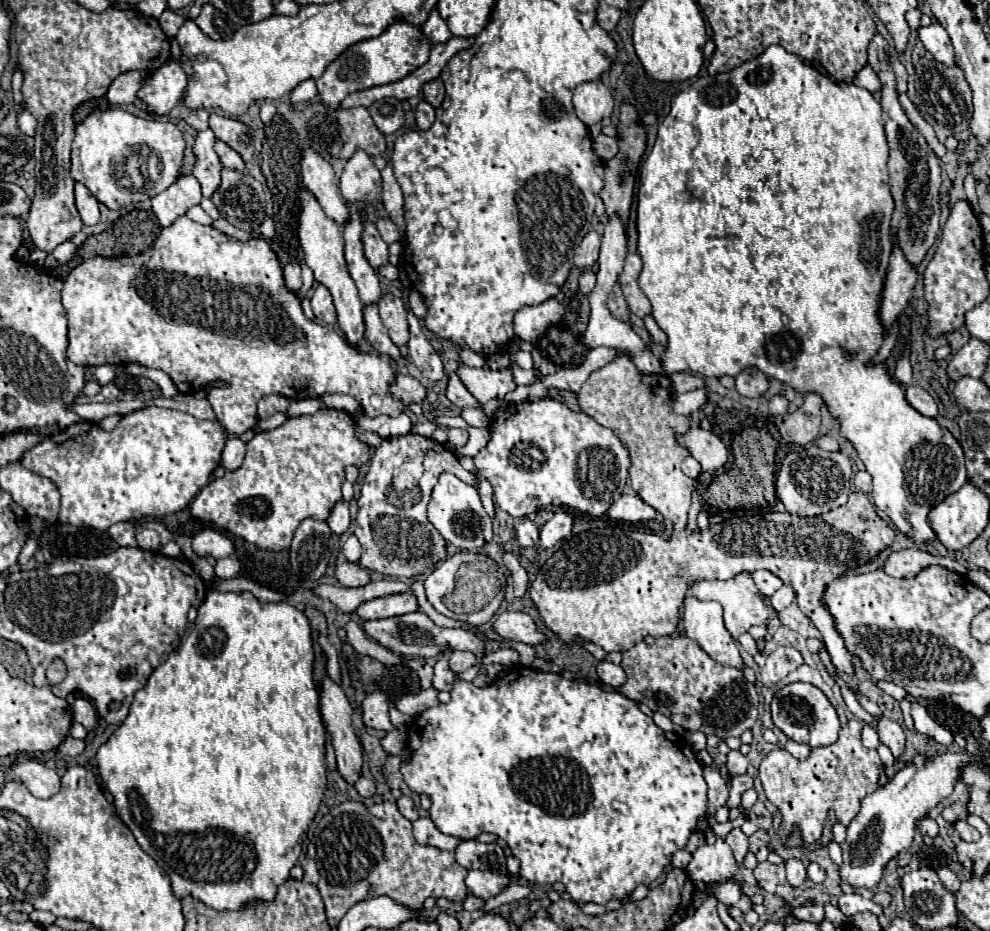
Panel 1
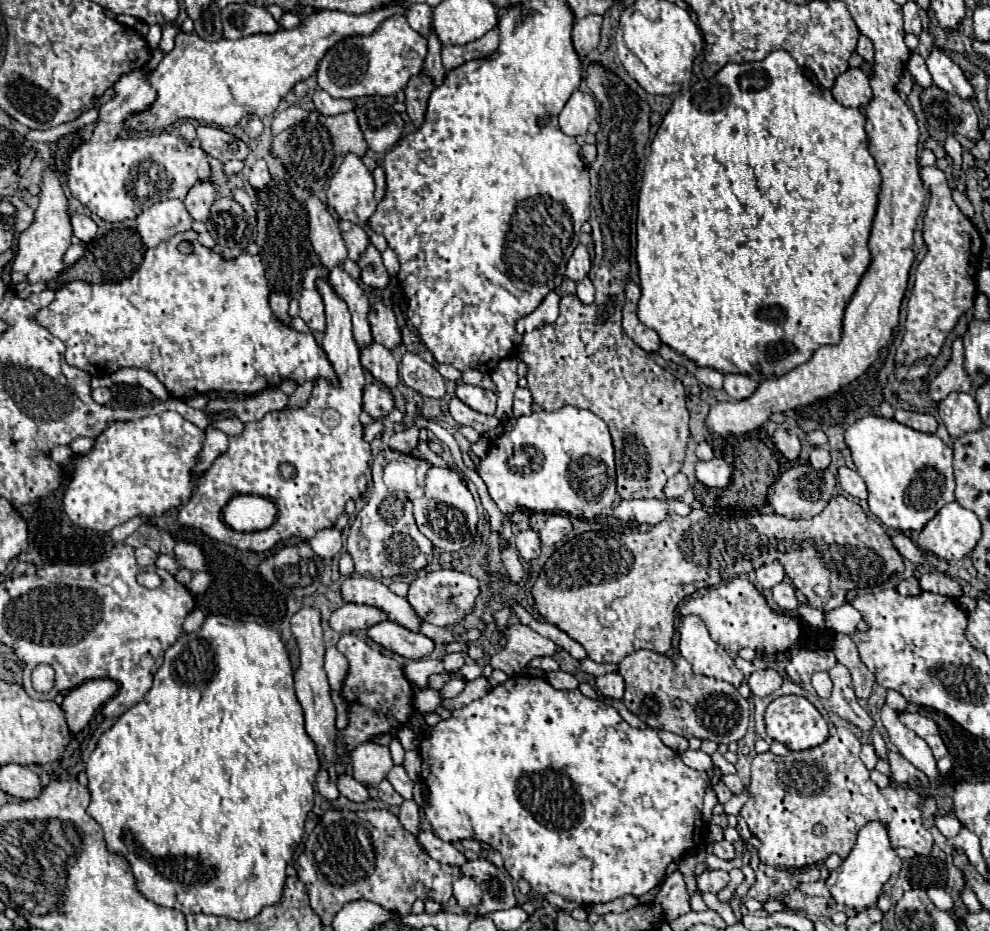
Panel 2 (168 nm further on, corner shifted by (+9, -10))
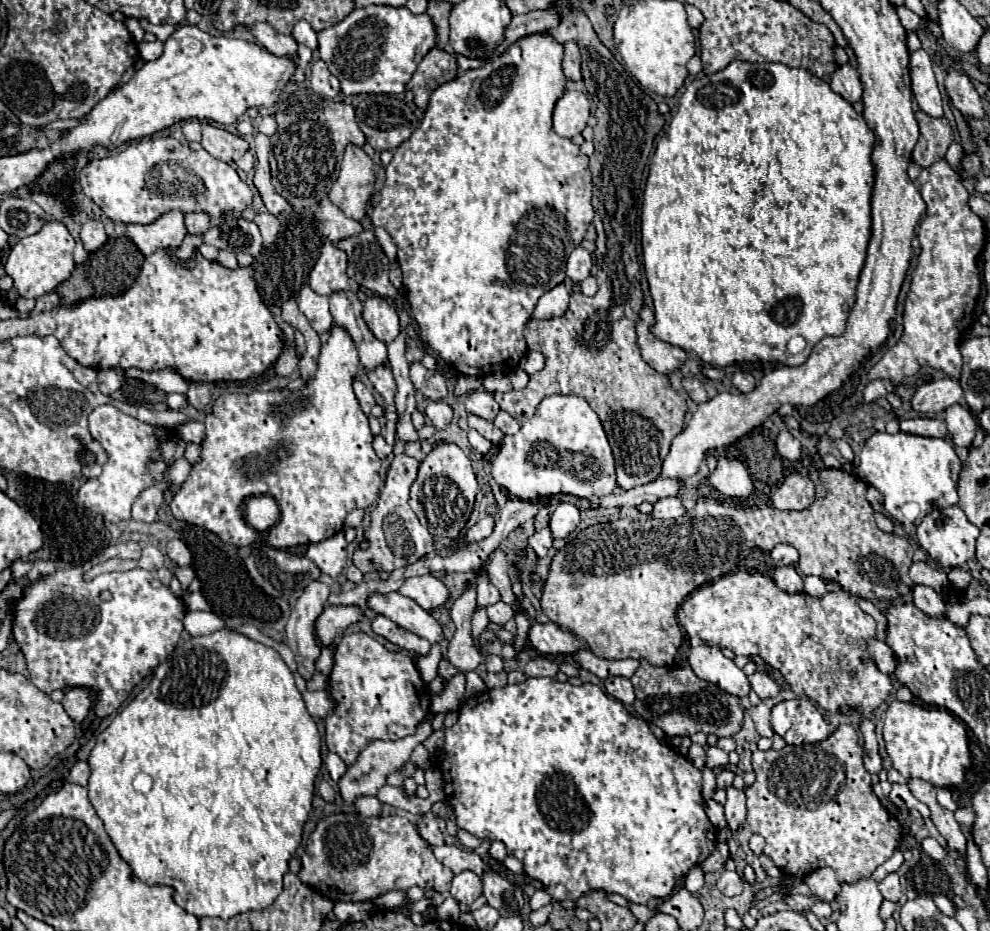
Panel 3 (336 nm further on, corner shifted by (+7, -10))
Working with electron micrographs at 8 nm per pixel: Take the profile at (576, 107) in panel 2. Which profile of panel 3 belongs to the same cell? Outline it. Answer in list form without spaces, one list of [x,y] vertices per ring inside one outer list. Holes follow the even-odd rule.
[[[564,92],[554,108],[554,132],[564,138],[580,134],[590,118],[590,100],[584,92]]]

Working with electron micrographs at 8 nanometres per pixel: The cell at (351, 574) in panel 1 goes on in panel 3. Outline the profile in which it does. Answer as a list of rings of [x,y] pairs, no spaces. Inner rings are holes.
[[[388,592],[388,594],[370,594],[366,598],[366,604],[370,610],[376,614],[382,614],[402,626],[404,630],[426,638],[430,642],[440,642],[442,640],[442,628],[434,620],[432,614],[422,610],[414,600],[398,594],[398,592]]]

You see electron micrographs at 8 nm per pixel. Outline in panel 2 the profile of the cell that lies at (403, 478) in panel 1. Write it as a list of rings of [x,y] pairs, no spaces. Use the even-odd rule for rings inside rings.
[[[382,450],[372,464],[374,492],[366,506],[358,512],[350,526],[346,550],[356,564],[356,572],[368,578],[392,578],[418,574],[432,560],[432,542],[418,530],[412,518],[414,496],[424,494],[424,476],[430,464],[426,460],[402,454],[396,450]]]

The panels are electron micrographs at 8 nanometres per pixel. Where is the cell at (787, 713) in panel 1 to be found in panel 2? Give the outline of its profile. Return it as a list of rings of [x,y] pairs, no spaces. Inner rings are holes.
[[[780,696],[766,708],[766,732],[772,740],[786,744],[788,750],[806,750],[820,746],[828,738],[828,724],[804,696]]]

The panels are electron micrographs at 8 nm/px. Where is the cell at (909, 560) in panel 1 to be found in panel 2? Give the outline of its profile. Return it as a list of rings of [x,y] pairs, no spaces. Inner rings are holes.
[[[910,578],[910,580],[902,580],[902,582],[898,584],[898,592],[900,592],[902,596],[918,596],[922,590],[920,590],[918,580],[916,580],[916,578]]]

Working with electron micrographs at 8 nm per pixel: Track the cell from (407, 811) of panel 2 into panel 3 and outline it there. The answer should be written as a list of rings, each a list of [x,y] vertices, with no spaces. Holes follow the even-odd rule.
[[[426,812],[420,816],[418,820],[418,832],[424,840],[428,840],[432,846],[438,846],[438,844],[444,844],[444,838],[442,838],[442,832],[438,830],[438,818],[432,814],[432,812]]]

